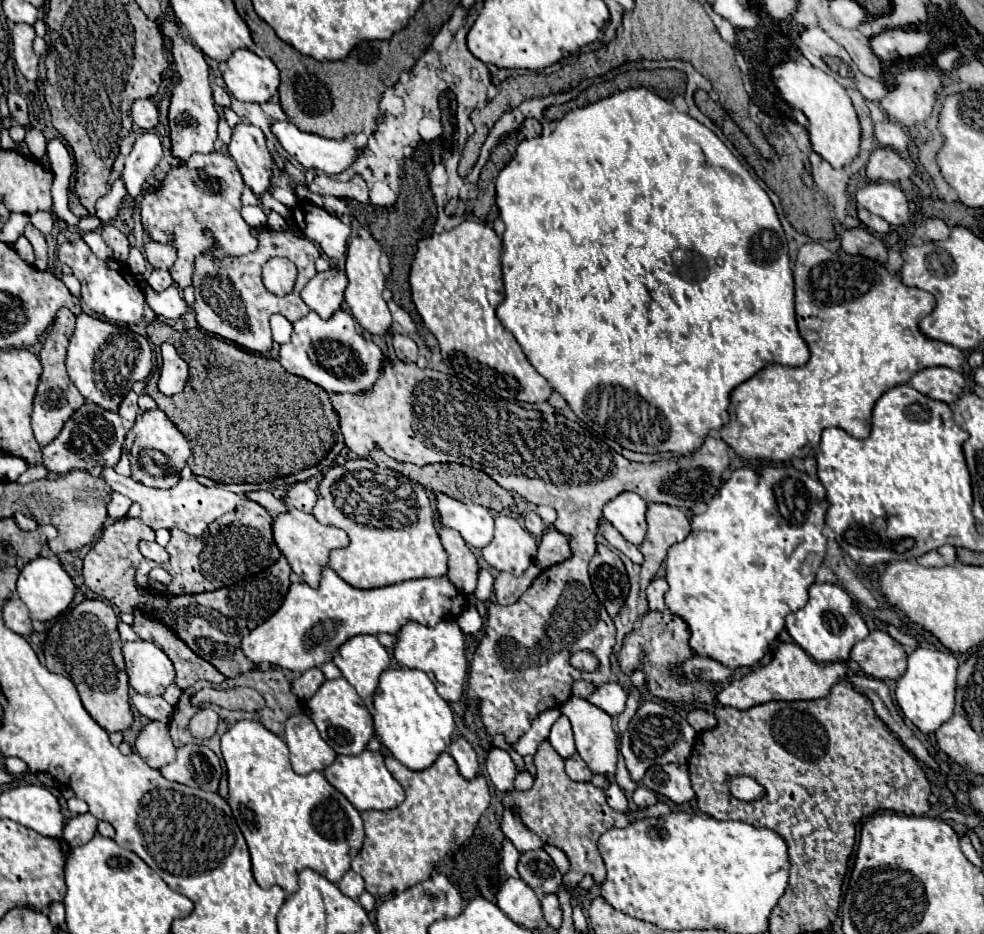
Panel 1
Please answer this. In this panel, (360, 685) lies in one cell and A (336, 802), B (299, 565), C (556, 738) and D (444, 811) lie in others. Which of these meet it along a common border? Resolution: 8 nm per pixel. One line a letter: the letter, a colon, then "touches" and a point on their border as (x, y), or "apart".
A: apart
B: apart
C: apart
D: apart

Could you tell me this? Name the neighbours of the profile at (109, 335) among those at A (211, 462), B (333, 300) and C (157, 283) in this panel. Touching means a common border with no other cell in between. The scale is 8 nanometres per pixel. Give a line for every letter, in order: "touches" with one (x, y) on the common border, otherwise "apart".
A: touches (149, 344)
B: apart
C: apart

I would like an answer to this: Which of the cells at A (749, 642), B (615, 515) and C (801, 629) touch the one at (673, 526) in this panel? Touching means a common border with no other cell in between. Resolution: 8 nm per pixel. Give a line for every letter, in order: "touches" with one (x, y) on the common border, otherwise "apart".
A: touches (675, 543)
B: touches (646, 524)
C: apart

